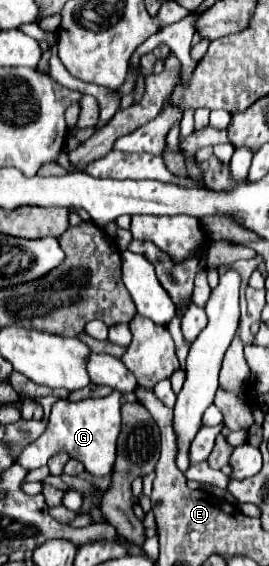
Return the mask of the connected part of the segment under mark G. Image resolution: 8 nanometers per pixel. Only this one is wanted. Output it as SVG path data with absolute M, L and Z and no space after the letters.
M112 392L106 398L86 398L80 402L70 400L54 402L46 432L20 452L18 464L24 466L26 470L34 470L44 466L54 452L68 452L72 458L80 460L90 474L94 476L110 474L116 460L116 438L120 434L120 406L122 406L120 392Z

